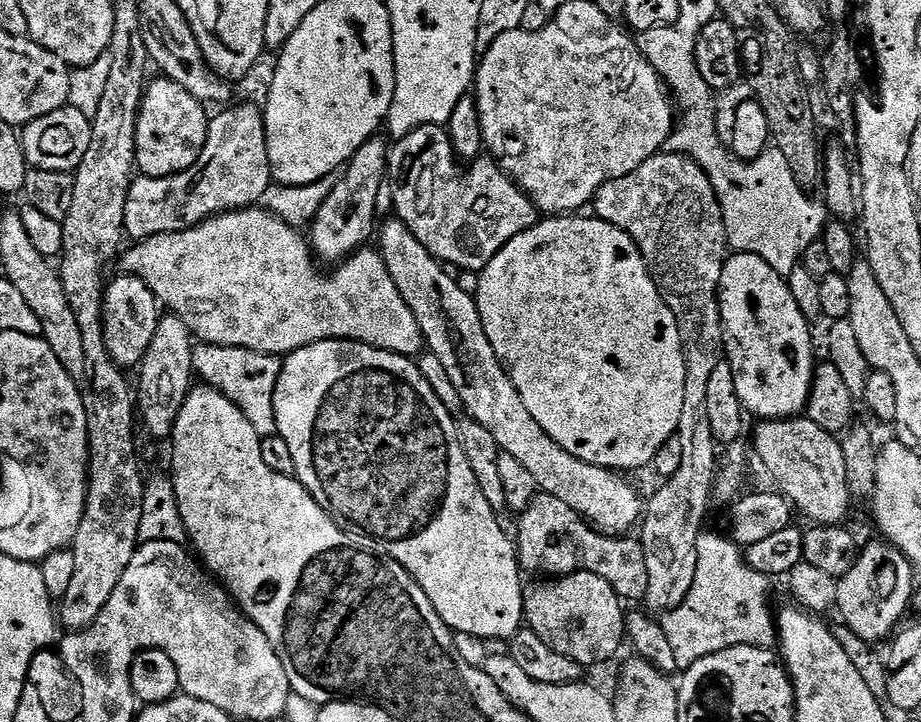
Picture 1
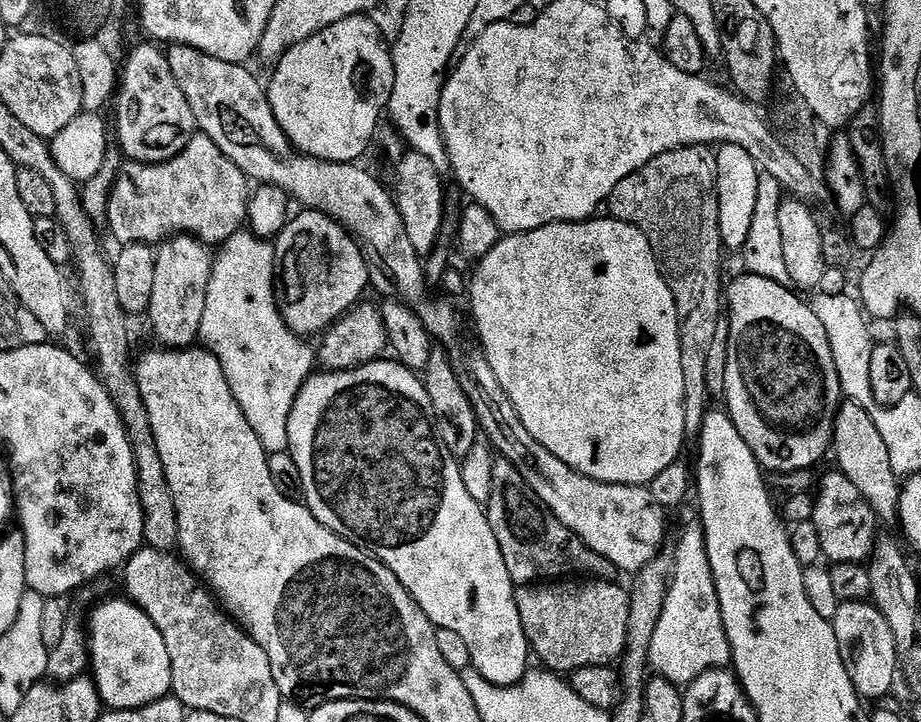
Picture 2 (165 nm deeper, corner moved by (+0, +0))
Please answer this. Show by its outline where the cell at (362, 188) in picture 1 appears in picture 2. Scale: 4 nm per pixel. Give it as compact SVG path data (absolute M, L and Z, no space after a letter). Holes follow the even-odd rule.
M301 211L301 216L293 215L285 224L280 235L275 237L276 267L278 269L278 303L286 326L297 336L319 337L328 331L346 312L361 303L364 291L369 291L368 263L364 261L361 245L351 232L326 212Z

